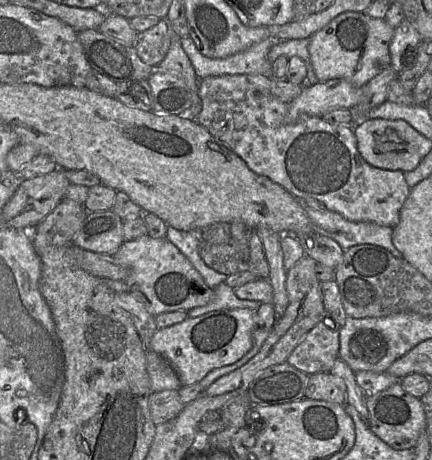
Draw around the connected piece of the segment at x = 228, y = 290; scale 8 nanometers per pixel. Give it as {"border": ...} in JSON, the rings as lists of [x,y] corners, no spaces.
{"border":[[[225,282],[218,284],[213,288],[213,298],[204,306],[199,306],[187,311],[187,317],[195,318],[212,311],[225,309],[251,309],[255,311],[261,305],[258,301],[243,300],[238,298],[233,288],[229,287]]]}

